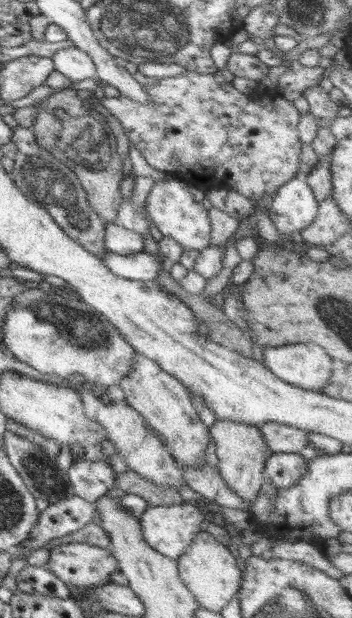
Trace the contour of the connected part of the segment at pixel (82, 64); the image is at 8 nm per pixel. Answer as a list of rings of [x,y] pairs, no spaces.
[[[76,46],[59,49],[52,55],[51,61],[55,71],[74,82],[83,79],[97,79],[91,58]]]

